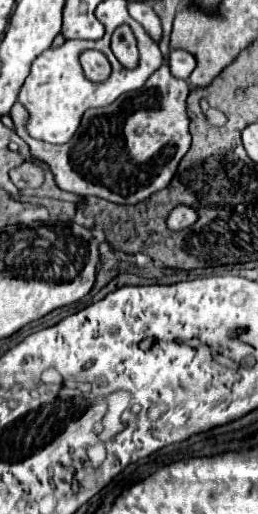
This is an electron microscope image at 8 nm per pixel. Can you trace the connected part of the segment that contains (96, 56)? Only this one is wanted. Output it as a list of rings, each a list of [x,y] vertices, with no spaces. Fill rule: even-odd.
[[[86,51],[84,55],[80,55],[80,63],[82,63],[86,79],[92,83],[102,83],[104,79],[110,77],[112,67],[100,51]]]

